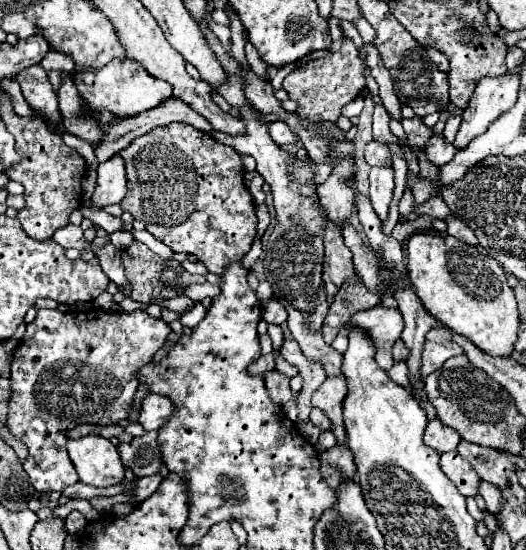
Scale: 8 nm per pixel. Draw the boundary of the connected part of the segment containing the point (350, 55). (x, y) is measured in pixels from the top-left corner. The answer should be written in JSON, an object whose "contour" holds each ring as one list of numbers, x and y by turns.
{"contour":[[344,37,342,49,334,55,328,55,324,59,314,59,306,67,292,71,284,77,282,87,288,91,290,99,298,101,298,115,310,117,310,119,326,119,336,121,340,115,340,109,356,99,360,91,366,87,366,75,364,75,364,61,360,59,358,47,350,37]]}

